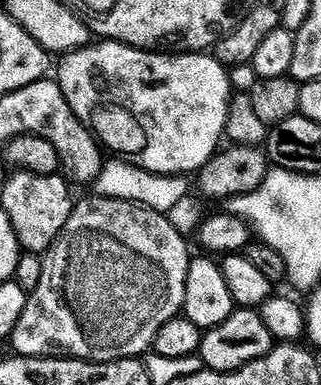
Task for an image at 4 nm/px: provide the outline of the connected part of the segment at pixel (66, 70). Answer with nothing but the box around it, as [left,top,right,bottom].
[58,40,234,176]

